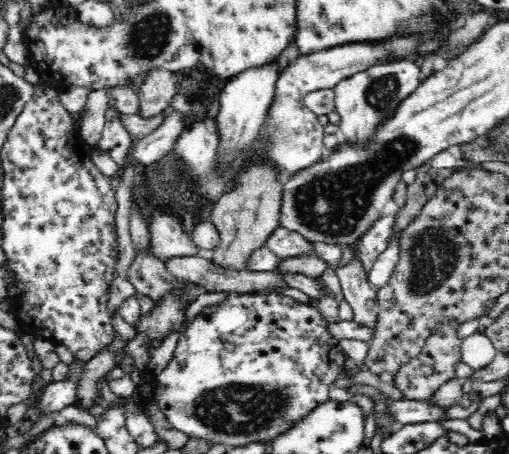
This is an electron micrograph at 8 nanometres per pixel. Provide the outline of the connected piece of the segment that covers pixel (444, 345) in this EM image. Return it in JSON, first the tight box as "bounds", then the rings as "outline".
{"bounds":[392,318,463,402],"outline":[[[455,318],[439,321],[436,329],[426,338],[419,356],[399,370],[398,376],[392,381],[401,391],[403,399],[428,402],[439,387],[456,377],[455,364],[463,362],[462,340],[459,338],[461,323]]]}

